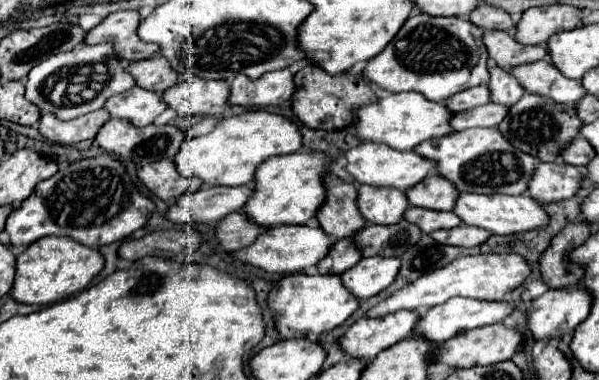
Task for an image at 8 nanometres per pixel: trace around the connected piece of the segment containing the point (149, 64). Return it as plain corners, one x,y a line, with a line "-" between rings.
154,56
140,62
132,62
128,72
136,78
138,86
152,90
156,94
162,94
164,90
172,88
178,78
176,70
168,66
168,60
164,56

